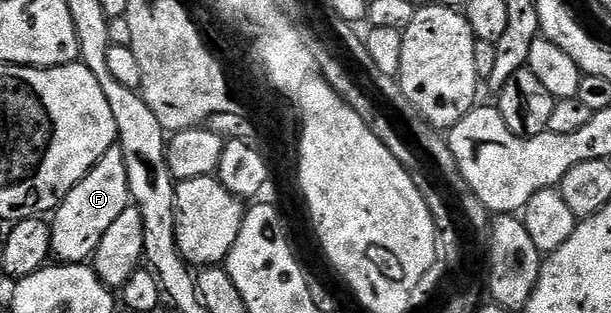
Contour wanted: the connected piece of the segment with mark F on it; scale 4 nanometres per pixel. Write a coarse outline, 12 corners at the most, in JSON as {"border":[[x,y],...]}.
{"border":[[118,147],[50,218],[56,262],[82,265],[132,204]]}

